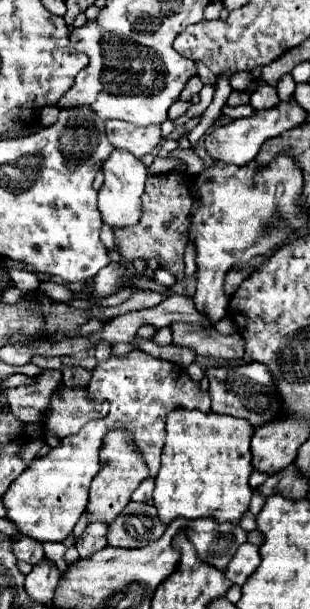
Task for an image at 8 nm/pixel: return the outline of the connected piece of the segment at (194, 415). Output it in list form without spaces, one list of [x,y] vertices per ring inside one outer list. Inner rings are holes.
[[[175,408],[167,414],[167,442],[161,452],[161,470],[155,476],[153,502],[159,510],[161,522],[169,524],[177,516],[183,518],[203,518],[213,516],[221,522],[239,522],[243,512],[249,508],[253,488],[249,486],[249,476],[253,472],[249,442],[255,428],[245,418],[235,418],[229,414],[199,412]]]

